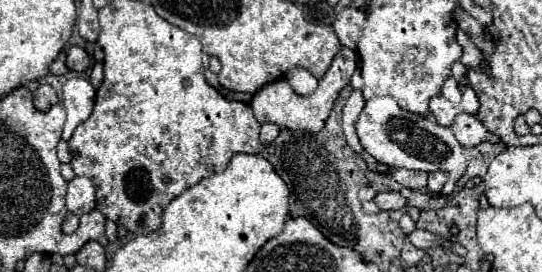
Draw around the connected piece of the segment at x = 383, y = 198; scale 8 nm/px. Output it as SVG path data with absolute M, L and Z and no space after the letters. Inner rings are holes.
M398 191L378 193L374 201L380 205L380 209L386 209L386 211L390 211L390 209L404 209L408 205L406 197L402 197Z

